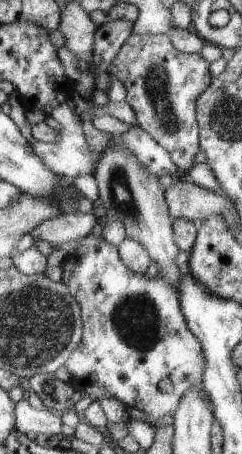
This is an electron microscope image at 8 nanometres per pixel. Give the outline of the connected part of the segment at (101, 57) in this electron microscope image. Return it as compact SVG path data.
M109 20L97 27L94 33L92 62L98 70L106 71L110 62L116 58L120 48L131 35L134 22L128 20Z

